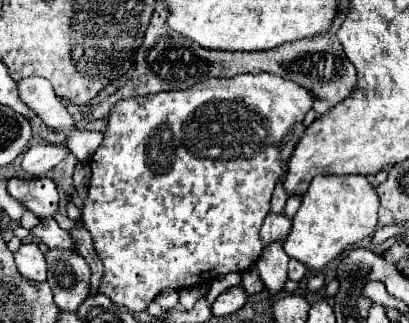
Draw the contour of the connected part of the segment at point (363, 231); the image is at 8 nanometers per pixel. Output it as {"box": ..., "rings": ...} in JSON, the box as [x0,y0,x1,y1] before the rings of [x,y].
{"box":[283,175,379,271],"rings":[[[363,175],[315,177],[303,195],[301,207],[293,217],[293,227],[283,247],[291,259],[301,261],[311,271],[321,271],[335,261],[347,247],[377,231],[379,197]]]}

